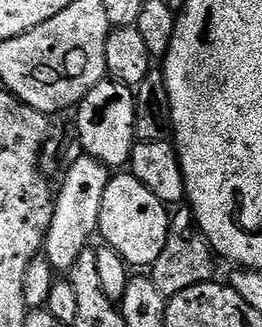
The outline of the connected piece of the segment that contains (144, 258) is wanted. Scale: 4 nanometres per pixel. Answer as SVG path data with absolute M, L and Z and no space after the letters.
M118 171L111 176L104 189L103 202L100 204L98 233L103 237L109 248L116 250L127 266L153 266L156 259L166 249L166 240L169 239L170 213L168 205L133 176L130 171Z

